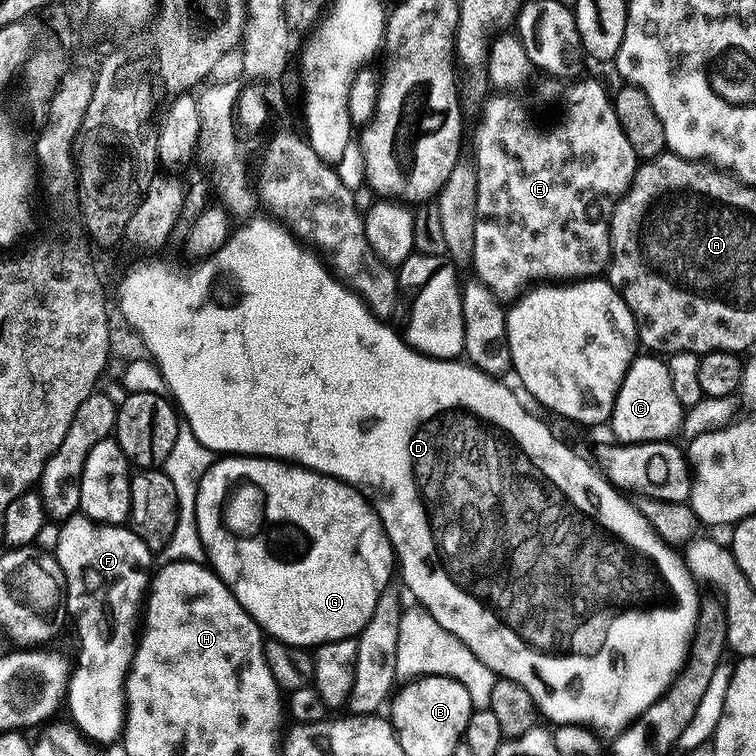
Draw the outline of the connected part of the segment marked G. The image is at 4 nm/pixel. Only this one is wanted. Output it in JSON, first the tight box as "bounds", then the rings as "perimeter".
{"bounds":[196,454,394,646],"perimeter":[[[228,454],[217,459],[198,481],[196,529],[204,547],[207,563],[214,569],[221,582],[232,591],[234,598],[238,598],[245,613],[269,637],[281,640],[283,644],[289,646],[297,646],[296,644],[319,646],[328,644],[332,640],[350,640],[359,637],[366,622],[370,622],[370,614],[374,614],[374,606],[382,590],[389,587],[391,580],[388,579],[391,578],[392,572],[394,576],[394,545],[390,542],[384,525],[380,523],[380,516],[376,513],[375,507],[361,489],[347,484],[344,480],[335,480],[332,476],[323,476],[310,468],[293,466],[291,463],[275,458]]]}

